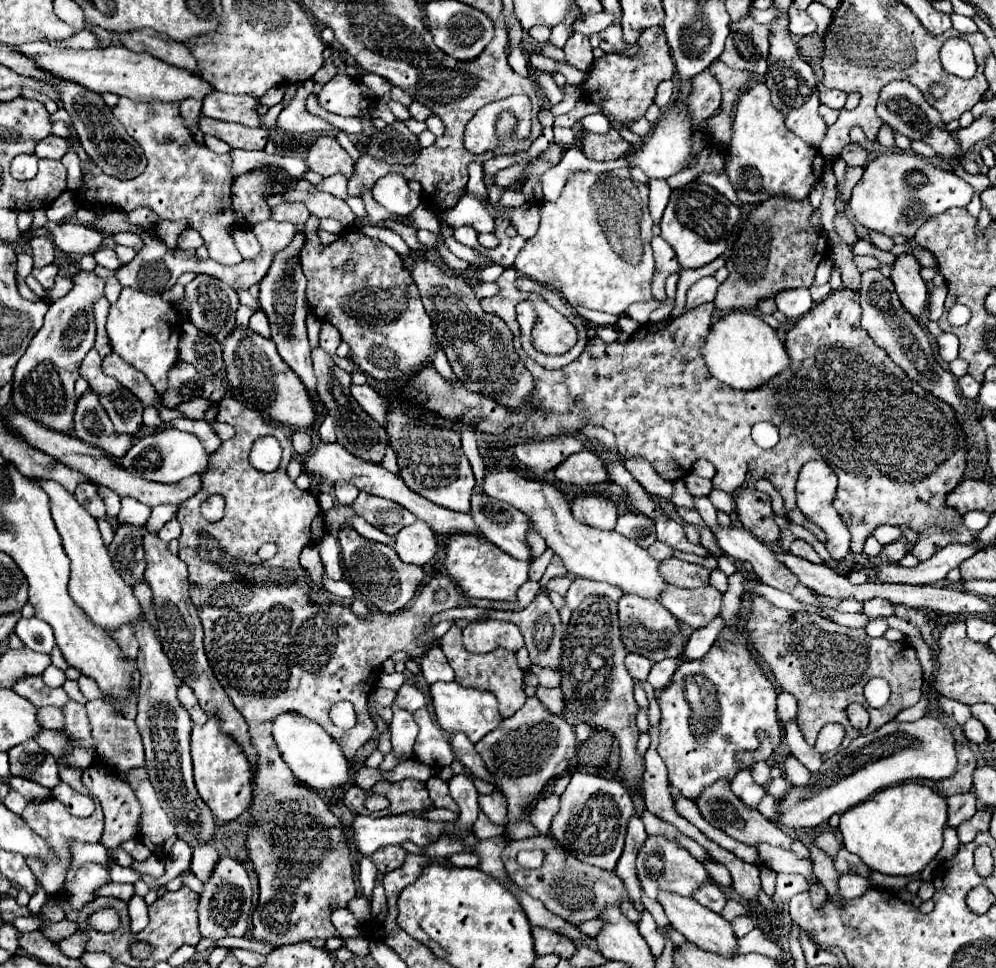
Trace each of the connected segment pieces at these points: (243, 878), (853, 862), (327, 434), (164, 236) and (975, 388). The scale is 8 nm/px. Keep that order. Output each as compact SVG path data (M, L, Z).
M220 857L214 875L210 877L208 883L204 883L204 891L198 905L202 937L214 941L224 937L244 937L250 925L250 911L252 911L252 885L246 869L230 857Z
M842 846L838 851L838 873L848 873L848 871L854 871L864 877L870 877L870 873L872 873L856 855L848 853L847 849Z
M326 413L324 423L320 425L320 439L324 443L336 443L336 433L334 433L334 417Z
M162 219L162 221L156 225L156 235L174 251L174 249L176 249L178 235L180 235L186 227L188 227L188 225L184 225L184 221L168 221L168 219Z
M970 375L960 377L956 383L958 383L958 389L962 391L962 395L964 395L964 397L968 397L968 399L976 399L976 397L978 397L980 383L976 383L976 379L972 379Z

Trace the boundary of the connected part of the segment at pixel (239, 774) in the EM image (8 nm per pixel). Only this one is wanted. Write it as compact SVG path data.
M208 717L208 723L192 729L192 761L194 761L194 779L200 797L212 809L220 821L234 821L240 817L252 803L252 771L250 763L244 757L242 747L228 735L220 731L220 721Z

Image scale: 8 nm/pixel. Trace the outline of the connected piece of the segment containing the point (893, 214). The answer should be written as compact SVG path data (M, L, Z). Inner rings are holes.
M878 153L876 159L868 161L862 179L852 189L850 211L856 217L856 221L860 225L864 225L866 229L880 231L880 233L884 233L888 237L894 237L898 233L906 235L906 237L912 237L916 233L916 229L928 217L944 213L950 207L966 207L970 203L972 195L974 195L974 189L968 183L964 183L958 175L954 175L952 171L944 171L942 167L936 167L934 163L930 163L928 159L924 159L920 155L910 155L910 153Z

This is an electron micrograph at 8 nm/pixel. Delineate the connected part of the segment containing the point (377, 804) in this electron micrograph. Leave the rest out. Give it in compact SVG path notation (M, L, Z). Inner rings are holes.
M370 795L366 799L365 807L370 811L379 811L389 806L389 800L381 795Z

